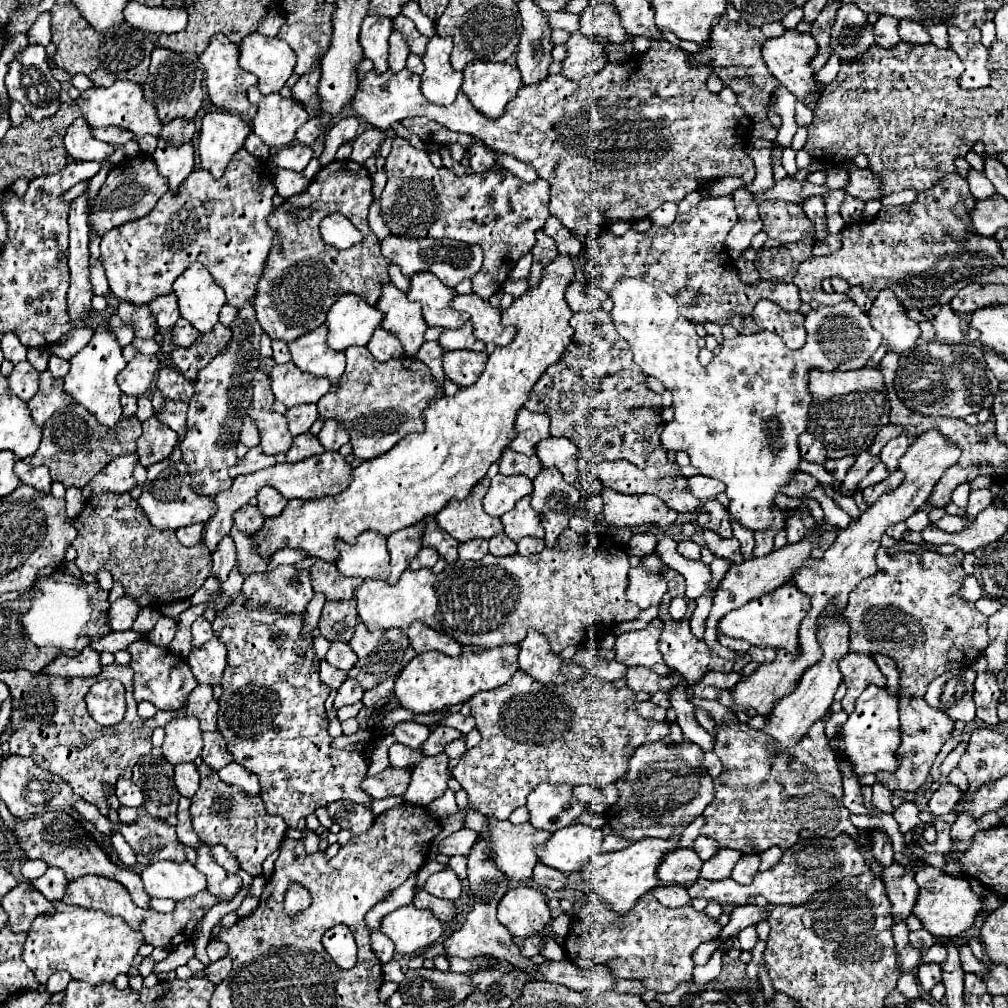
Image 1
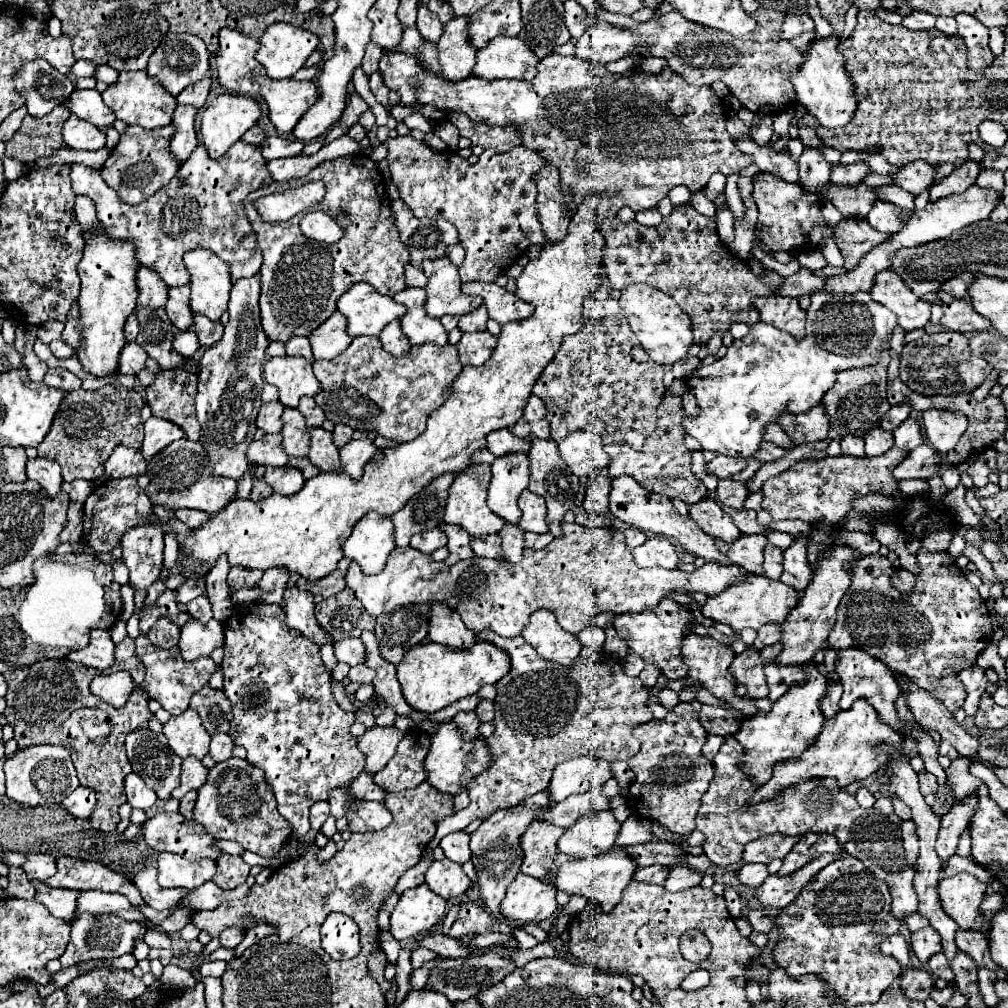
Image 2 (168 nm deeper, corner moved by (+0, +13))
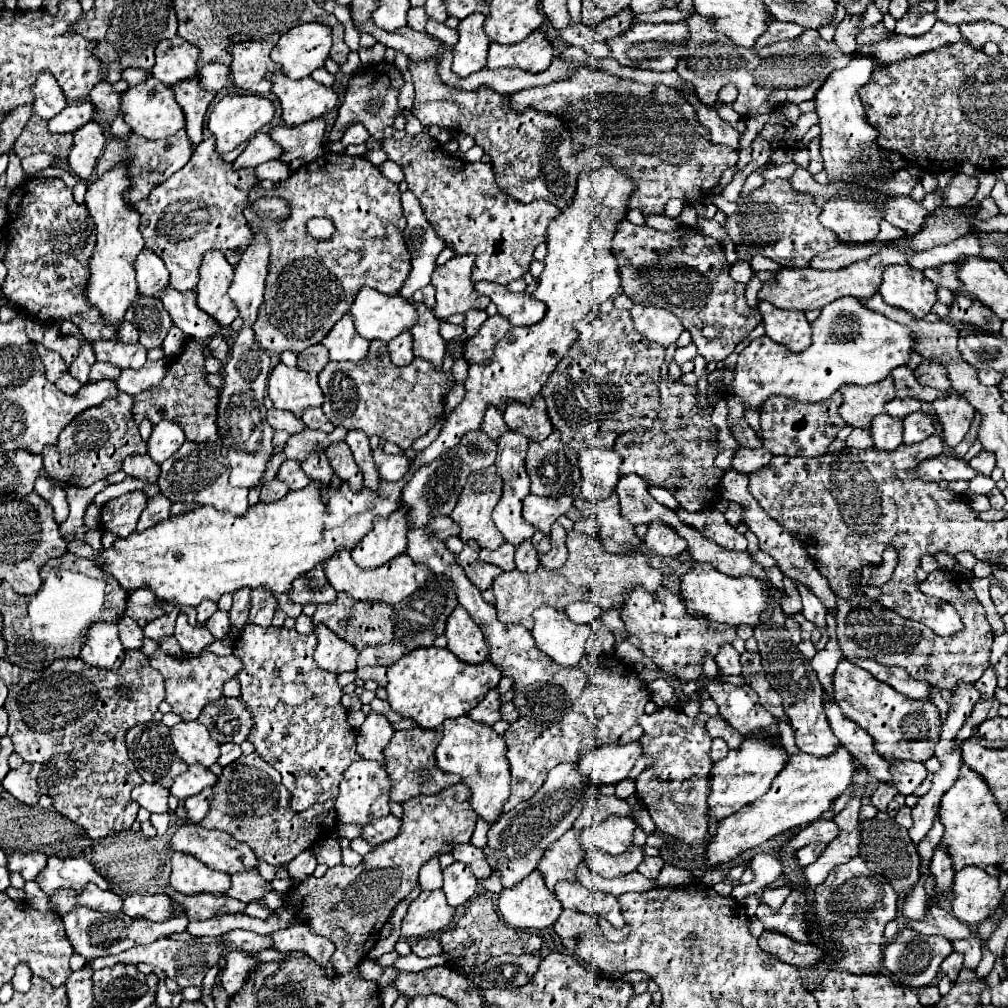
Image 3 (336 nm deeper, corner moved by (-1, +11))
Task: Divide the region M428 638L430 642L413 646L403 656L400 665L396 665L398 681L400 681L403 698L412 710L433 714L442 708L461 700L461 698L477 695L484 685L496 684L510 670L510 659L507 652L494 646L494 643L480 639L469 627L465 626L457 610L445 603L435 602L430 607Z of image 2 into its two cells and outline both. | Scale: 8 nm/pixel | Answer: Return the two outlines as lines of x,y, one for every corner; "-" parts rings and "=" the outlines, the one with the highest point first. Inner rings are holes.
439,602
430,607
428,638
456,650
468,650
480,640
480,636
465,626
457,610
=
482,639
468,650
451,649
433,642
417,644
403,656
400,665
396,665
405,702
412,710
425,714
439,712
461,698
477,695
482,686
496,684
509,670
510,659
507,652

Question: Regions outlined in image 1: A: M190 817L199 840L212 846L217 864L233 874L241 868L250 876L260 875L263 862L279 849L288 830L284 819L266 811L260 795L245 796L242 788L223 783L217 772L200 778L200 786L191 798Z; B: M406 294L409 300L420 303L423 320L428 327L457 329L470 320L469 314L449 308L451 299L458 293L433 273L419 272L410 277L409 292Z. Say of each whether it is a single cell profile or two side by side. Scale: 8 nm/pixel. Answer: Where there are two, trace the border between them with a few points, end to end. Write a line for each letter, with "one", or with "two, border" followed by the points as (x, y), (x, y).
A: two, border (211, 845), (222, 844), (235, 857), (240, 867)
B: one

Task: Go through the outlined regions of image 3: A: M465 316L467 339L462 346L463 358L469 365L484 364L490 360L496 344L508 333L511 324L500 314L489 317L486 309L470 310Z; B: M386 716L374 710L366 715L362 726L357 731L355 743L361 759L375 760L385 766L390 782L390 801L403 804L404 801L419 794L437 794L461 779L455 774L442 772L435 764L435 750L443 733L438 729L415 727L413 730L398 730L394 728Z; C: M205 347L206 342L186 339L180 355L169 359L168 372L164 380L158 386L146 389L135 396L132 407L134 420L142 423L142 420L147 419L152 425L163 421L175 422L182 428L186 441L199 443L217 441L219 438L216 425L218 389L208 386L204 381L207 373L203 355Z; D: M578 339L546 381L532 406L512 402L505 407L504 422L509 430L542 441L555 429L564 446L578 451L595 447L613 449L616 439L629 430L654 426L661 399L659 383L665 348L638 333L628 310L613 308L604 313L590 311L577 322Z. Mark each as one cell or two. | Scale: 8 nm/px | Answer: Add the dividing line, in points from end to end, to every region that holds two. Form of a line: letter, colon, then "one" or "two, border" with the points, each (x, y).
A: two, border (489, 317), (474, 335), (467, 338)
B: two, border (394, 731), (384, 749), (385, 765)
C: one
D: two, border (541, 394), (551, 425), (555, 428)

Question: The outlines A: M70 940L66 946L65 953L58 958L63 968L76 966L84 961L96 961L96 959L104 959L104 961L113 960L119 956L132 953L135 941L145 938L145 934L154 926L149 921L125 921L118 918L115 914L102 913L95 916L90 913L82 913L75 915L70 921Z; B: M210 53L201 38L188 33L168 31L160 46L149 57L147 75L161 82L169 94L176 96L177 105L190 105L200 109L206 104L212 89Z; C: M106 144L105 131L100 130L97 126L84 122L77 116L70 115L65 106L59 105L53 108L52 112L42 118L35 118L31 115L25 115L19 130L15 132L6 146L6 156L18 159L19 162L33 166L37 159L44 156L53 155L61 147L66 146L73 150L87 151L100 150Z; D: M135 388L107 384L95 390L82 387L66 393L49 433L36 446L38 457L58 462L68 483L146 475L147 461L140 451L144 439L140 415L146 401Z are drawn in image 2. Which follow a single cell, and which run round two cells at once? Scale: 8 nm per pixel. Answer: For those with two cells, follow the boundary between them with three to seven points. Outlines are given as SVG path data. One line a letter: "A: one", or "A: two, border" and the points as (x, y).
A: one
B: two, border (209, 70), (203, 77), (187, 85), (176, 97)
C: two, border (70, 115), (61, 128), (62, 140), (65, 145)
D: two, border (139, 449), (119, 445), (103, 463), (102, 477)

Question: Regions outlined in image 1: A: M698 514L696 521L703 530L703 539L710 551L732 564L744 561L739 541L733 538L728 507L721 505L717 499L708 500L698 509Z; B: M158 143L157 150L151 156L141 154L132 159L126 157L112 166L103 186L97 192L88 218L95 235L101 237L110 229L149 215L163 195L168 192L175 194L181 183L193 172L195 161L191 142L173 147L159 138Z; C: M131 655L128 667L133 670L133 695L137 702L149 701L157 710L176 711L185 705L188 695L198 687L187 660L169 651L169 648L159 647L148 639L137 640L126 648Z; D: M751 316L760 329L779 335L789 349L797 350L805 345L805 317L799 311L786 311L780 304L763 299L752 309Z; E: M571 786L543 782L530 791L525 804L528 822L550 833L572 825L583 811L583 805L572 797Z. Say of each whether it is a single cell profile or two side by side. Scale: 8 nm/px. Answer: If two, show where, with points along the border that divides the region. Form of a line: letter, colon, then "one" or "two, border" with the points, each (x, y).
A: two, border (703, 530), (709, 529), (722, 537), (732, 538)
B: two, border (149, 156), (155, 163), (156, 170), (166, 180), (168, 191)
C: one
D: one
E: one

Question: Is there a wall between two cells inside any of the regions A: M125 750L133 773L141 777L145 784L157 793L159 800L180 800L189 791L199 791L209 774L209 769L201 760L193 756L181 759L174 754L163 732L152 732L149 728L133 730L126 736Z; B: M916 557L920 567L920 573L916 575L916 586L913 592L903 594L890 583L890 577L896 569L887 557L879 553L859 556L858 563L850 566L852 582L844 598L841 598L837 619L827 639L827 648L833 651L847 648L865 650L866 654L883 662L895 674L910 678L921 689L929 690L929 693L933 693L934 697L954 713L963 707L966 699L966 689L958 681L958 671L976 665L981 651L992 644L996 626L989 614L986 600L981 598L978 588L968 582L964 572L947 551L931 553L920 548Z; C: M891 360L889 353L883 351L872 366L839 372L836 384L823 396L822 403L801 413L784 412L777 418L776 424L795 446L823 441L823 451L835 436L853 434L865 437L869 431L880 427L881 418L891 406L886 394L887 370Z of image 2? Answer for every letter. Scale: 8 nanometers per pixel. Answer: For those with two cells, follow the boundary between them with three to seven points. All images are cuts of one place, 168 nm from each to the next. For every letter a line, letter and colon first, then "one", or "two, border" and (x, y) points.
A: two, border (183, 759), (179, 782), (171, 792), (171, 797)
B: one
C: two, border (822, 403), (824, 414), (830, 423), (828, 436), (823, 441)

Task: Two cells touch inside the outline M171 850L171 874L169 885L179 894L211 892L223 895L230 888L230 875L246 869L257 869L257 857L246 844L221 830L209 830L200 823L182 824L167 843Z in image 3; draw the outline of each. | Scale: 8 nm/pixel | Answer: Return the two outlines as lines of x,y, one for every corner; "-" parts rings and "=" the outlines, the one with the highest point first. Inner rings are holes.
183,823
174,832
171,840
167,843
167,847
173,853
181,852
182,855
190,855
190,857
203,862
206,867
229,875
235,874
235,872
239,872
244,868
257,869
257,857
255,857
251,848
242,842
238,842
238,840
228,835
227,832
215,829
209,830
200,825
200,823
=
174,852
171,857
169,885
179,894
211,892
223,895
230,888
231,881
229,874
206,867
203,862
190,855

